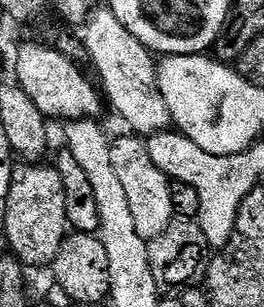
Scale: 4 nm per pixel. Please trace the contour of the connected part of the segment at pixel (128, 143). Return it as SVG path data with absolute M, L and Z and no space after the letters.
M127 133L121 139L112 139L110 149L110 161L114 165L116 176L122 185L122 190L126 192L126 197L130 200L130 210L134 217L134 225L138 229L138 237L143 239L153 239L170 225L176 210L172 204L172 183L158 165L154 165L154 160L150 158L147 142L135 134Z

